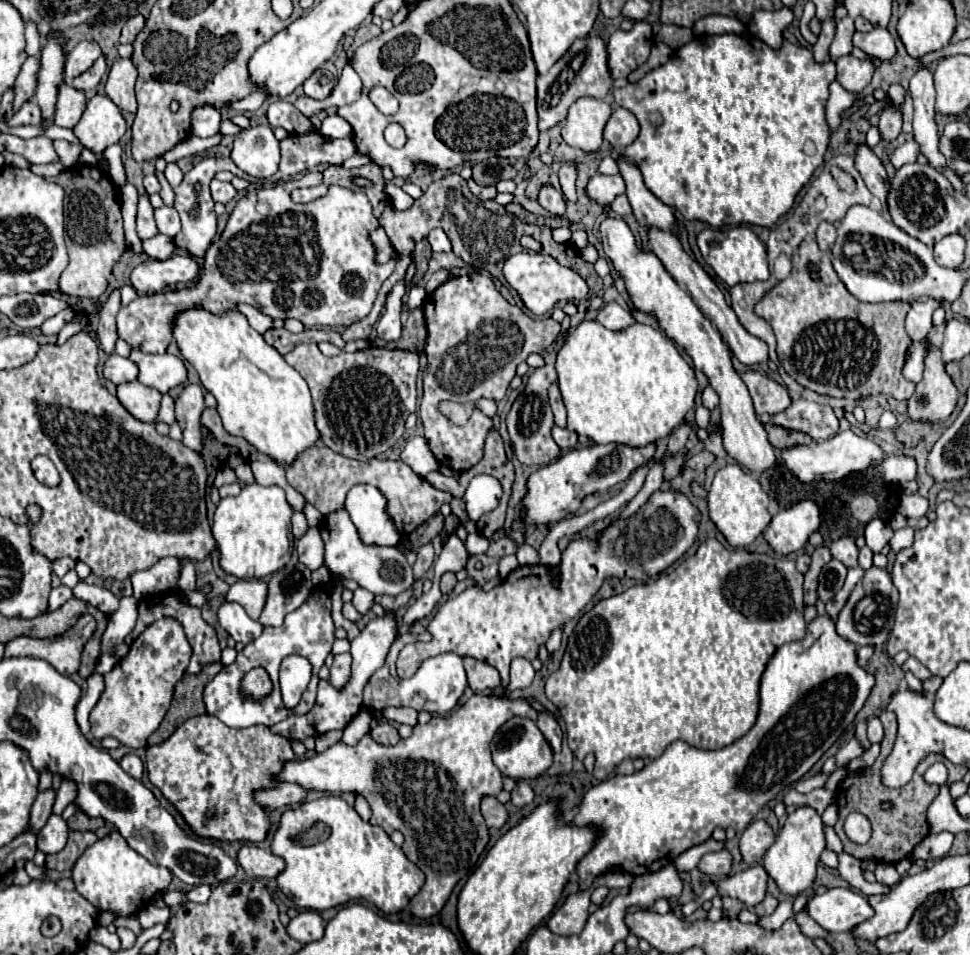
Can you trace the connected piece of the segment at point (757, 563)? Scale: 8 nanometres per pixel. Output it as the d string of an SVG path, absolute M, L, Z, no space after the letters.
M708 538L700 544L698 552L684 560L676 570L670 573L662 573L646 582L636 584L622 594L610 596L606 600L600 600L592 610L582 614L578 620L572 636L568 638L568 646L562 658L562 664L556 672L552 672L546 680L546 696L554 702L554 706L560 710L564 724L566 724L566 740L570 750L578 760L584 760L586 754L596 756L594 776L598 780L604 780L622 760L626 758L658 758L664 748L676 740L688 742L694 748L700 750L718 750L734 740L742 738L756 722L758 716L758 688L760 688L760 676L766 668L766 662L772 658L778 646L800 640L806 634L806 622L804 622L804 602L802 602L802 580L804 576L796 570L794 560L780 560L768 554L752 554L746 550L726 550L716 538Z

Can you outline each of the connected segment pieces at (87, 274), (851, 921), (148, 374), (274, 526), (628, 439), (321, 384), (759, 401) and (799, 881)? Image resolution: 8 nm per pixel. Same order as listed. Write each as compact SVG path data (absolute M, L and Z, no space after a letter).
M76 164L50 180L62 186L66 192L64 224L70 264L60 276L60 292L68 296L100 298L108 288L108 276L112 272L112 266L120 260L120 256L126 250L118 188L112 186L112 180L106 172L100 172L96 166L88 164Z
M832 888L812 896L806 914L828 932L850 932L852 926L872 918L874 910L866 898L846 888Z
M132 350L130 360L134 360L140 368L138 380L146 386L156 388L162 394L180 384L186 384L188 380L188 368L184 360L174 354L144 354Z
M248 484L234 498L220 500L212 534L218 542L220 566L242 580L264 578L284 568L291 558L290 542L294 542L292 534L292 506L286 502L284 490L280 486L260 486Z
M582 322L564 342L556 358L558 386L568 410L568 430L588 436L596 444L626 444L646 446L658 438L668 436L684 422L686 412L694 406L698 382L692 366L680 356L676 346L656 328L634 322L632 326L612 332L600 322Z
M300 344L284 360L308 382L322 444L346 458L370 460L390 450L404 434L408 414L416 410L416 352L372 346L354 354L324 356L316 344Z
M746 370L742 374L742 380L750 390L750 396L754 400L754 408L758 414L766 412L766 414L774 416L790 406L788 390L784 386L780 386L778 382L774 382L772 378L768 378L766 374Z
M798 806L794 812L788 814L776 838L776 844L768 850L762 864L784 894L792 894L792 892L798 894L814 884L816 866L824 848L826 848L826 840L824 840L824 824L820 814L810 806Z

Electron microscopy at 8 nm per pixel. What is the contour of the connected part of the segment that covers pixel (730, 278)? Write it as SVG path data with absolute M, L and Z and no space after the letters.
M732 226L728 230L712 230L706 228L698 234L698 248L704 260L718 270L718 276L728 284L734 286L736 282L754 282L768 278L768 254L766 244L758 240L758 236L746 226Z

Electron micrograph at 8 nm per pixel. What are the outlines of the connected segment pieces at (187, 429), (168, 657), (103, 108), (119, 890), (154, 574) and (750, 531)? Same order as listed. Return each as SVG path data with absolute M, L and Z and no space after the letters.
M188 384L176 400L176 420L182 428L182 444L194 452L202 450L202 424L200 414L204 410L204 394L200 386Z
M160 618L150 624L130 646L128 654L104 674L104 690L90 712L90 734L96 740L112 736L126 748L146 748L148 736L160 726L170 702L174 684L186 672L192 648L176 618Z
M96 94L88 100L88 106L74 128L74 134L82 146L94 154L102 154L110 144L116 144L126 132L126 120L120 108L106 96Z
M110 832L84 850L84 854L74 864L72 880L76 890L88 902L92 902L96 910L112 910L122 916L132 916L146 908L156 894L166 892L172 874L160 866L150 864L144 856L134 852L118 832Z
M162 558L152 568L130 576L134 586L134 598L144 600L148 596L172 590L178 584L178 578L180 578L180 560Z
M728 464L716 472L712 488L708 492L708 510L716 528L734 548L752 544L772 520L772 516L768 514L768 494L760 486L760 482L752 474L744 472L738 464Z

